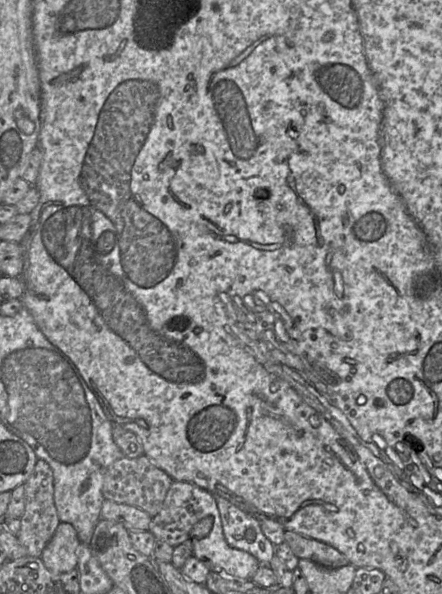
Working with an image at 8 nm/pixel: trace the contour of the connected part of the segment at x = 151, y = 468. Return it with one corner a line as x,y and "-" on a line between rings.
145,454
135,458
122,457
107,467
101,491
105,499
138,507
154,517
161,510
173,481

